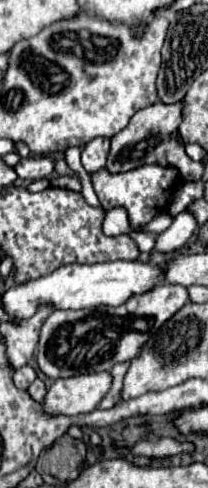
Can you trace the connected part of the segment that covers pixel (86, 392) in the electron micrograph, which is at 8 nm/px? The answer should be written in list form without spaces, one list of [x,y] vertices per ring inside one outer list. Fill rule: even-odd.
[[[80,374],[74,378],[58,378],[50,390],[44,396],[42,402],[42,410],[48,416],[76,416],[76,414],[86,414],[90,410],[94,410],[100,400],[104,398],[104,394],[110,390],[110,374]]]

